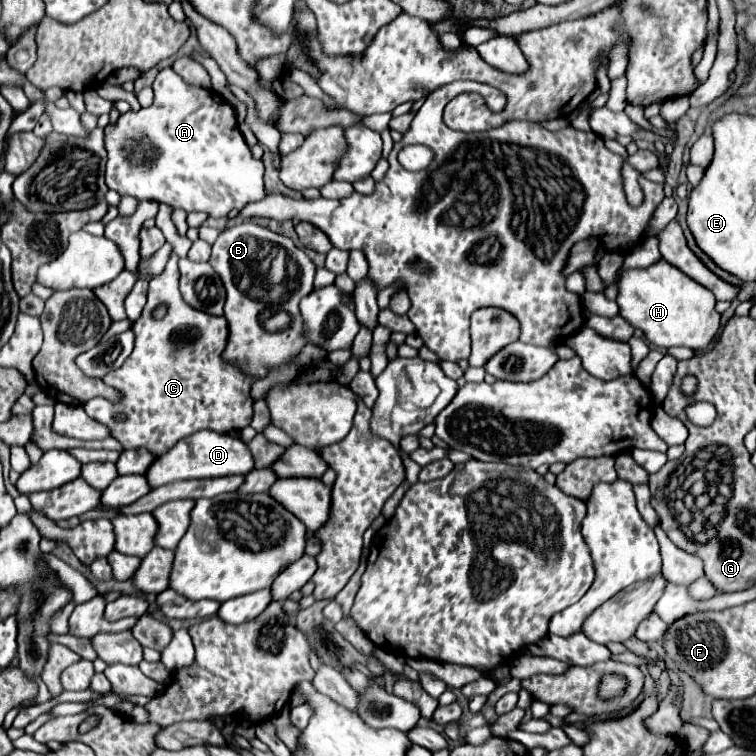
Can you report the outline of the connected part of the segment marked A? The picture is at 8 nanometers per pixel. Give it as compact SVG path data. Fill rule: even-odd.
M163 68L155 82L153 82L153 92L155 92L155 100L149 108L141 108L139 112L127 112L127 114L121 114L117 124L109 124L105 128L105 146L107 146L107 152L109 152L109 160L107 160L107 172L105 172L105 182L109 188L117 190L121 196L129 194L129 196L135 196L137 200L155 200L155 202L163 202L163 204L169 204L173 208L183 208L185 212L205 212L213 218L223 218L227 216L231 210L243 210L247 204L251 202L257 202L265 196L265 188L263 188L263 162L261 160L255 160L241 130L239 130L239 124L237 124L237 118L235 118L235 110L233 106L221 98L217 92L213 90L207 90L207 88L201 88L201 86L191 86L187 84L179 74L175 74L171 68Z

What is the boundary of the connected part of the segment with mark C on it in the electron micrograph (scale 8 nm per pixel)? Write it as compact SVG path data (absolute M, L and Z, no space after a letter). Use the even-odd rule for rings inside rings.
M171 254L163 274L153 278L149 282L149 296L147 304L143 308L143 314L139 320L133 324L135 332L135 350L127 358L127 362L107 374L103 382L111 388L115 388L121 394L119 402L111 402L107 398L91 398L83 408L89 418L97 420L99 424L107 426L111 436L123 446L123 450L133 450L133 448L147 448L153 454L165 454L171 450L179 440L191 436L193 432L199 432L203 428L215 430L215 432L233 432L249 426L253 418L253 398L251 398L251 386L253 386L253 376L245 374L239 366L233 362L223 360L223 350L229 340L229 328L227 328L227 318L225 316L209 316L205 312L199 312L191 308L179 294L179 270L177 270L177 254ZM165 304L167 314L157 320L153 318L153 310L157 306ZM115 414L125 414L125 422L115 422Z

